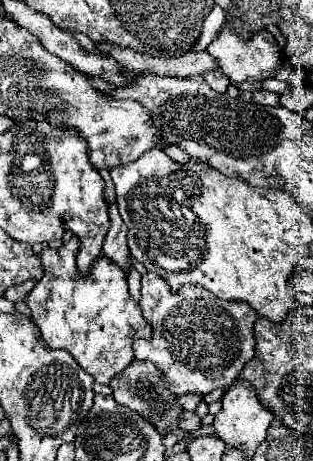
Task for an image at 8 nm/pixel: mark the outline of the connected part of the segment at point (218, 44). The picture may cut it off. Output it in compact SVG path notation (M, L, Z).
M229 21L221 27L217 37L209 43L207 51L219 61L221 71L233 81L233 83L243 83L243 81L255 81L255 79L267 79L273 77L275 71L279 69L279 63L283 59L283 53L275 41L275 37L269 31L255 31L251 37L243 39L241 35L235 33L235 27L231 27Z

